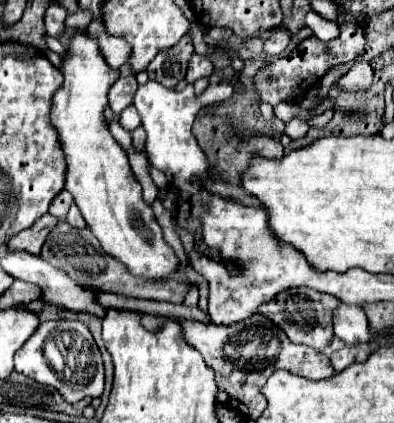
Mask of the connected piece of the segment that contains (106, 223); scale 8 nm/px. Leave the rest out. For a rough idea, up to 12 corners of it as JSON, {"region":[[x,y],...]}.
{"region":[[88,28],[52,96],[66,186],[132,276],[182,268],[104,120],[120,70]]}

